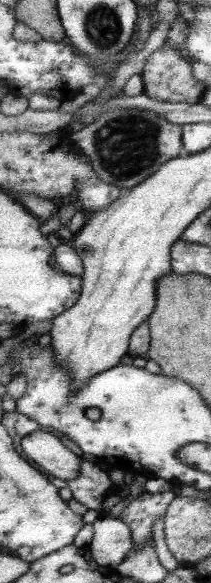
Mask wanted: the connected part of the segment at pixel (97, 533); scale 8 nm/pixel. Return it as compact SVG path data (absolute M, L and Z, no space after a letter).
M103 516L92 525L94 535L89 549L99 565L117 567L133 553L135 543L127 523L118 518Z

